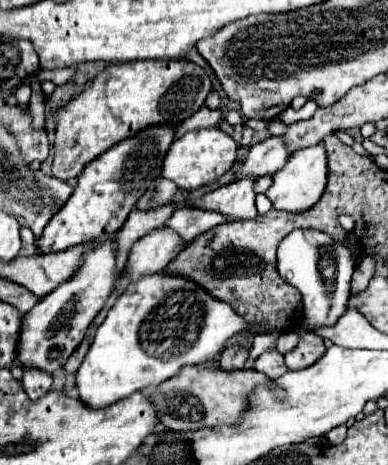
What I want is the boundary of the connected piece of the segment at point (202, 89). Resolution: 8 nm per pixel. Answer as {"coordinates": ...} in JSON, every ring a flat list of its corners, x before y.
{"coordinates":[[189,60,167,62,121,62,105,66,85,88,63,108,53,110,55,158,53,176,71,180,81,174,85,164,103,154,115,142,133,136,151,124,181,124,193,116,211,92,211,78]]}

